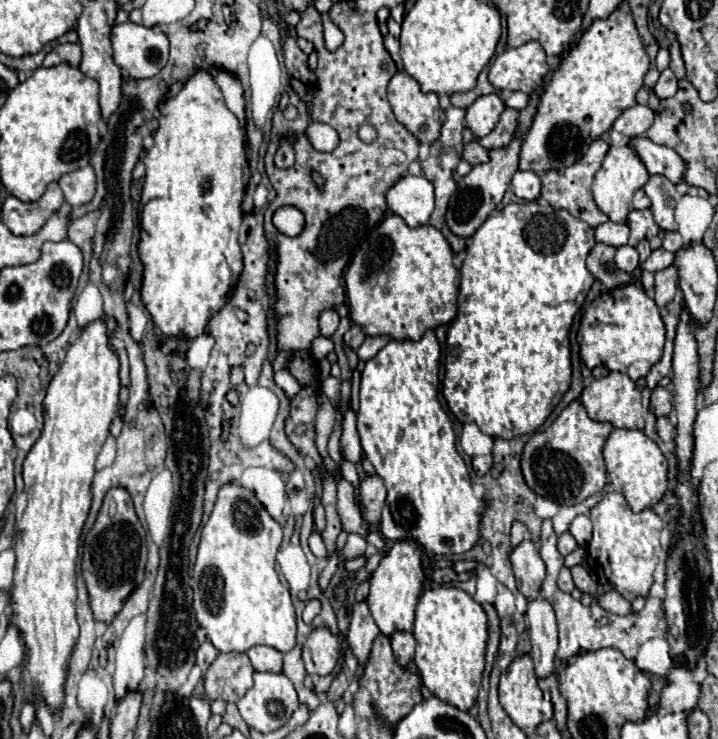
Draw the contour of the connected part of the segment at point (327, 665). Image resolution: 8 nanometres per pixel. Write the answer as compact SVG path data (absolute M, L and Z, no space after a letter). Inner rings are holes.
M326 627L314 629L302 647L302 659L308 675L332 673L340 653L342 653L342 643L332 631L328 631Z

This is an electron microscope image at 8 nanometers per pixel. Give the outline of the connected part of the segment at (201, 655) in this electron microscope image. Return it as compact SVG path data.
M206 641L206 643L202 643L202 645L198 647L198 651L196 651L196 665L198 665L202 671L206 671L208 665L210 665L218 655L220 655L220 651L216 651L216 647L212 647L210 641Z

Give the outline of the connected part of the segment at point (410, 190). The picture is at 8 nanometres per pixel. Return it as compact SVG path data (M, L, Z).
M404 173L386 193L388 209L400 215L410 227L428 223L434 211L434 187L424 175Z

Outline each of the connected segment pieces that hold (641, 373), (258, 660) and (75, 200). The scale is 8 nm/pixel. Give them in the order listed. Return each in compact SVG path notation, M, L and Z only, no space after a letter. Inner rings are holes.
M634 283L620 285L612 291L604 291L584 311L578 327L580 359L588 369L606 365L612 371L628 375L632 381L646 377L650 367L660 361L664 349L666 327L660 317L660 309L646 291Z
M256 645L256 647L250 647L246 653L256 671L272 671L272 673L282 671L282 653L276 651L274 647Z
M90 165L82 167L82 169L76 169L68 175L62 175L58 183L60 183L60 189L64 193L66 203L70 203L72 207L84 205L94 197L96 177L94 177L94 171L92 171Z

